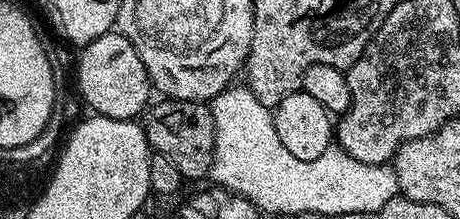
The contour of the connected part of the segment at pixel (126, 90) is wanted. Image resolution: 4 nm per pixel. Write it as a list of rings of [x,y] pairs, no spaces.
[[[111,31],[100,35],[100,39],[90,41],[79,53],[82,53],[78,57],[80,97],[94,108],[91,110],[95,114],[128,121],[137,118],[137,113],[141,114],[151,104],[150,76],[142,62],[143,54],[135,49],[131,38],[121,31]]]

